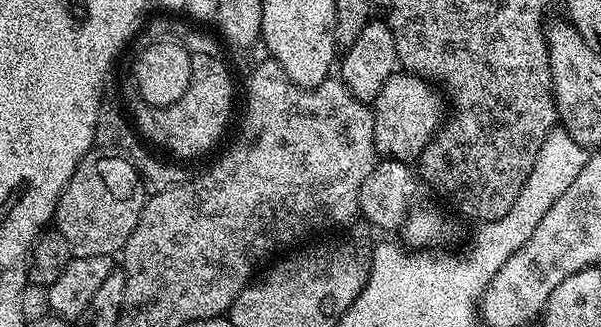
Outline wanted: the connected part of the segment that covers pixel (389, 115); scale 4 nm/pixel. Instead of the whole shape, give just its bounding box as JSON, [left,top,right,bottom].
[372,70,443,162]

